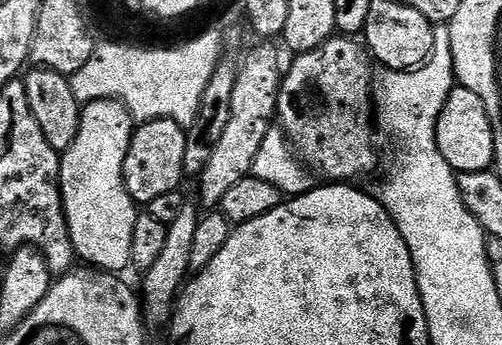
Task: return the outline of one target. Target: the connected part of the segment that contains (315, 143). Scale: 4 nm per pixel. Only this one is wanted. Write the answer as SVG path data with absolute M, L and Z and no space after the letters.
M337 34L314 50L299 53L293 60L296 61L294 61L289 68L287 65L286 71L283 73L280 82L280 97L278 98L276 111L278 113L279 127L282 129L284 135L288 137L296 155L304 161L305 165L307 165L317 177L325 176L323 179L328 182L356 182L359 176L370 175L371 172L379 166L380 156L376 153L376 136L378 137L378 132L374 127L374 72L372 76L374 61L367 47L365 47L359 39Z

